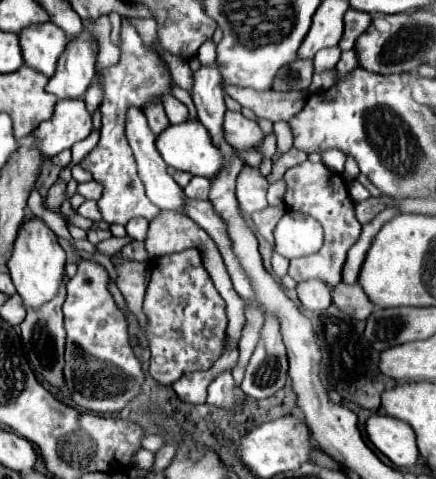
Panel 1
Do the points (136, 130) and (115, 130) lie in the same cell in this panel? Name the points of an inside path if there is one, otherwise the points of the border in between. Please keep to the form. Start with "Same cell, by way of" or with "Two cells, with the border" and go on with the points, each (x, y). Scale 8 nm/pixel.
Two cells, with the border (144, 111), (140, 111), (138, 108), (131, 108), (127, 112), (126, 119), (128, 143), (131, 145), (135, 155), (139, 178), (144, 184)

